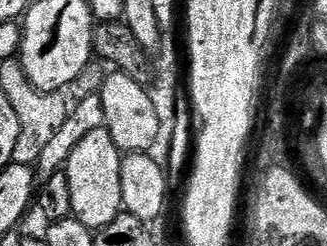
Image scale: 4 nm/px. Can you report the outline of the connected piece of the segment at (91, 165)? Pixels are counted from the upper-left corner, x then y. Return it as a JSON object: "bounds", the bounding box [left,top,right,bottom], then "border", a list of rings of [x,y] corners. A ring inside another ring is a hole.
{"bounds":[65,127,123,229],"border":[[[106,127],[93,130],[77,142],[65,166],[69,181],[69,197],[73,197],[72,216],[86,227],[98,229],[109,225],[123,211],[121,197],[121,165],[123,155]]]}

